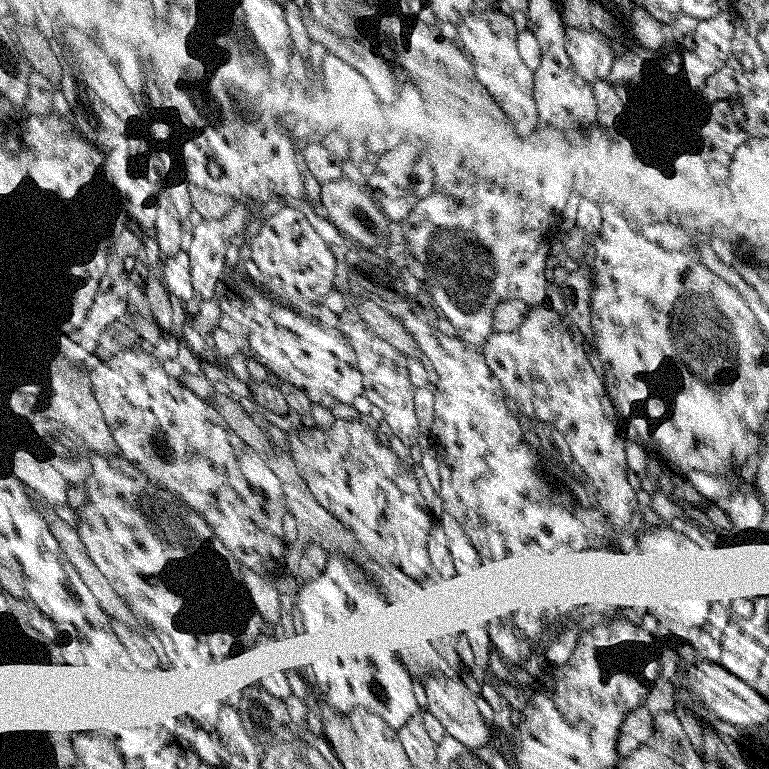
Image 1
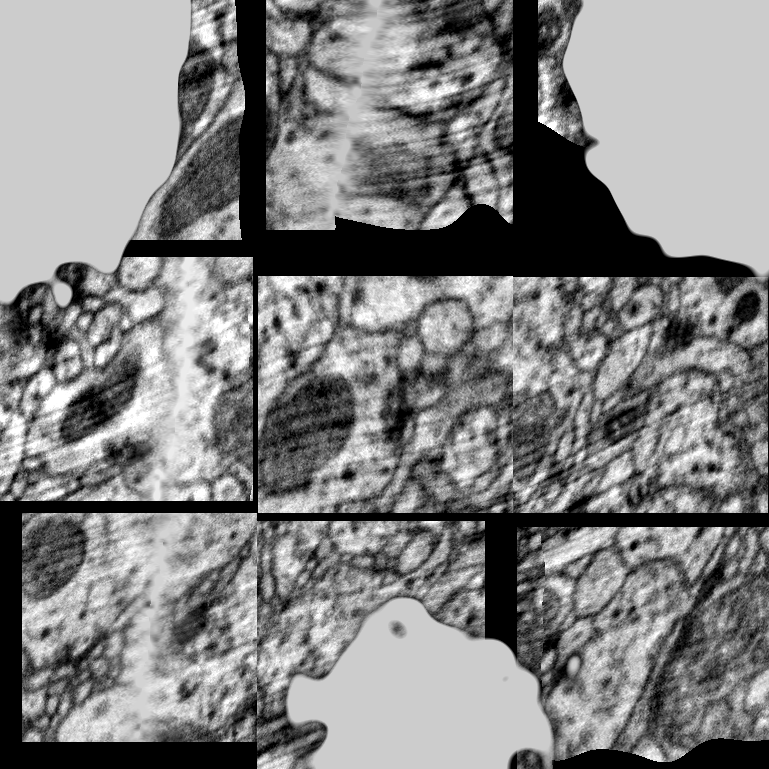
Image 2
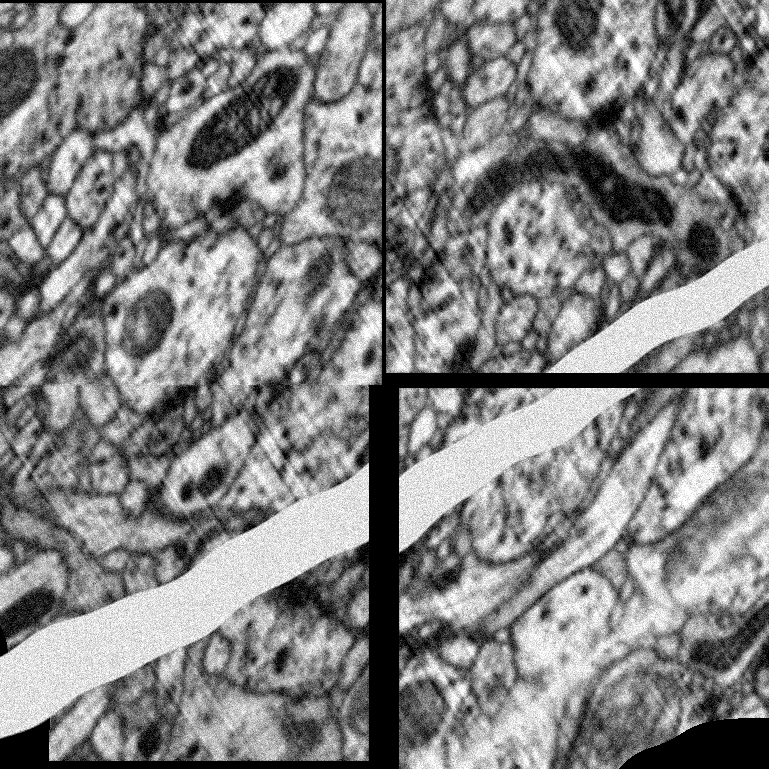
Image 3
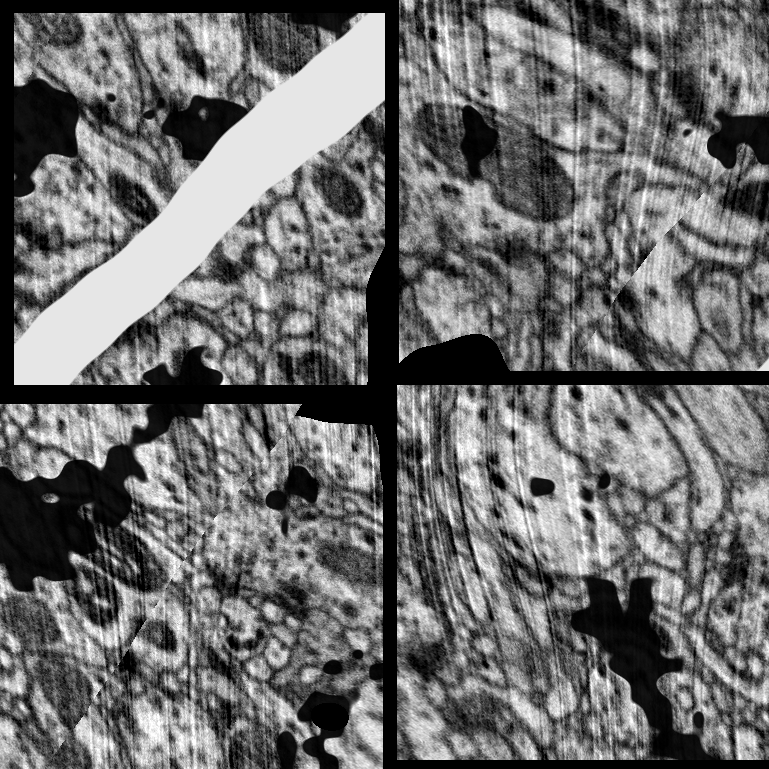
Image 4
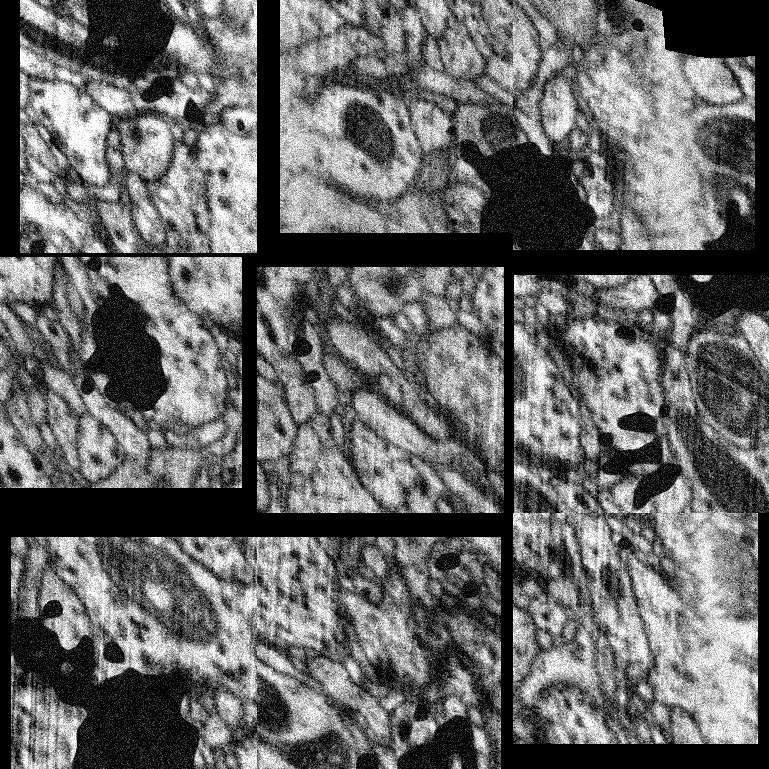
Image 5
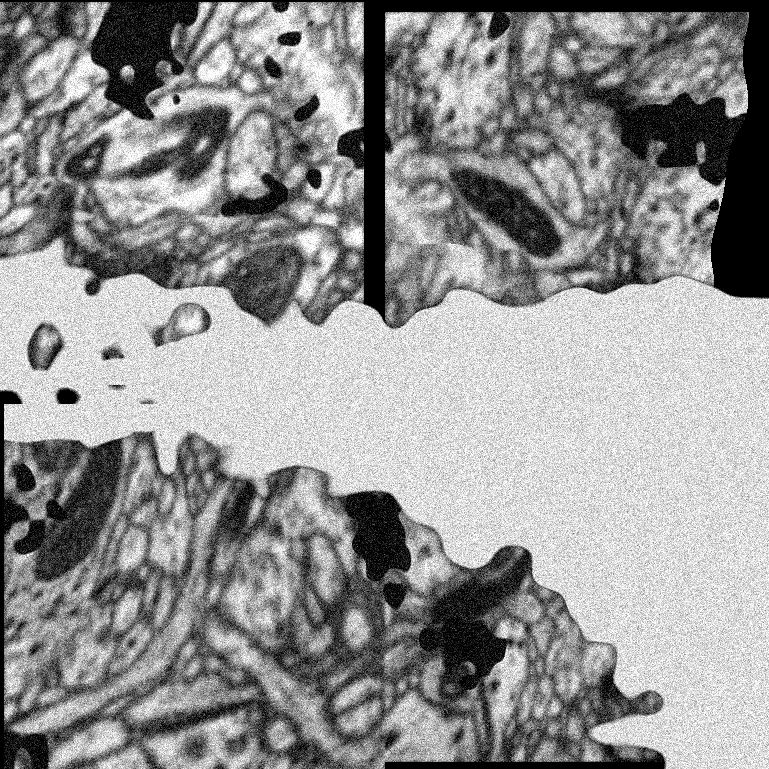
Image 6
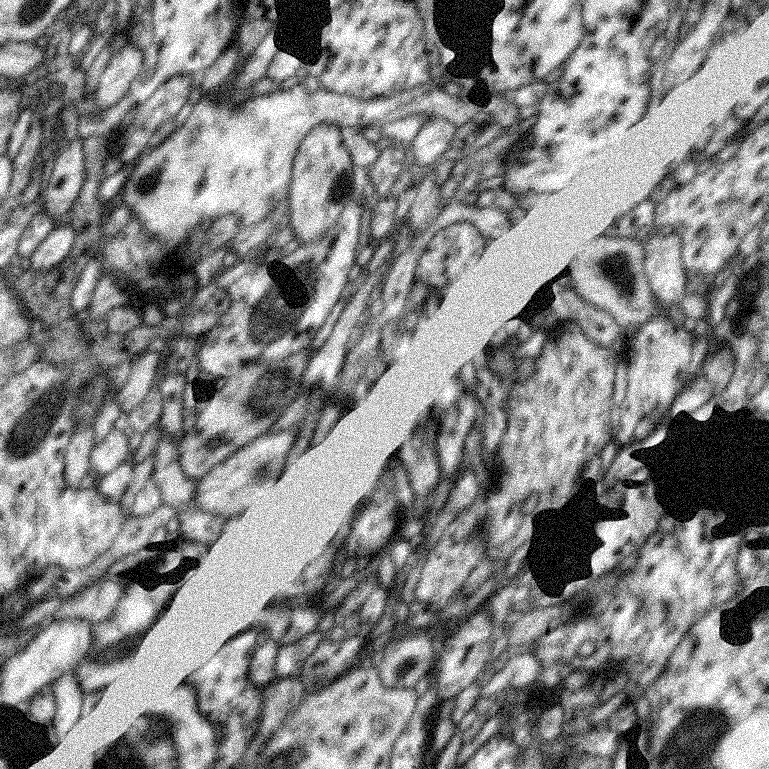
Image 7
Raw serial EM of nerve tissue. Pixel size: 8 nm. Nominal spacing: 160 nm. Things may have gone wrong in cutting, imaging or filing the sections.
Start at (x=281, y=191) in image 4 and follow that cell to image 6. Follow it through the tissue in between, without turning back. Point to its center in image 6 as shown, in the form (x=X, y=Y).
(x=133, y=547)

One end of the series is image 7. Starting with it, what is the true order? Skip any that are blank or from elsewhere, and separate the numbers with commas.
7, 6, 5, 4, 3, 2, 1

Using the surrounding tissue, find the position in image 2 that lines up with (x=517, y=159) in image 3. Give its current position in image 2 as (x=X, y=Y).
(x=674, y=375)

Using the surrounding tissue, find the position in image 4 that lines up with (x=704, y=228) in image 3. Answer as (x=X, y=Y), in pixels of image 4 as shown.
(x=478, y=697)

